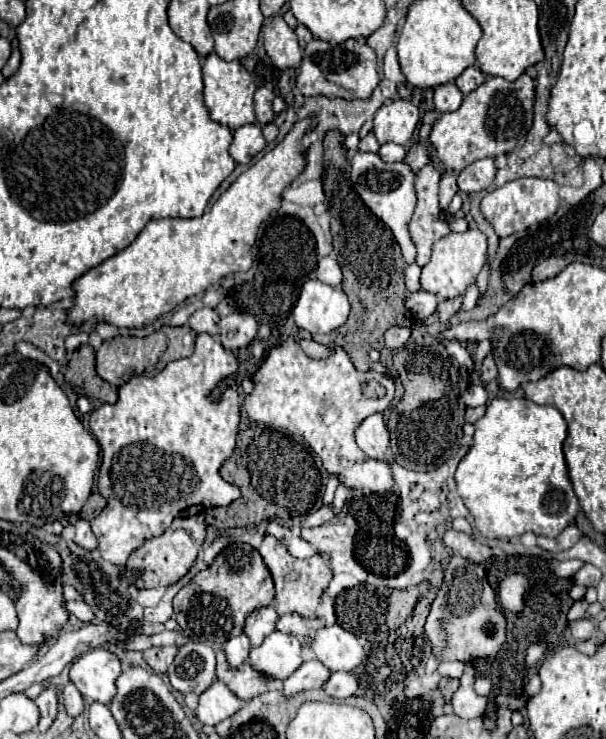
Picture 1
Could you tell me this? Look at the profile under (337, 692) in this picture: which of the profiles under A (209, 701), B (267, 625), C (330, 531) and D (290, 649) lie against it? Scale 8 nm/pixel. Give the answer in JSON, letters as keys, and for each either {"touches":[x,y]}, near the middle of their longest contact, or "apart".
{"A":"apart","B":"apart","C":"apart","D":"apart"}

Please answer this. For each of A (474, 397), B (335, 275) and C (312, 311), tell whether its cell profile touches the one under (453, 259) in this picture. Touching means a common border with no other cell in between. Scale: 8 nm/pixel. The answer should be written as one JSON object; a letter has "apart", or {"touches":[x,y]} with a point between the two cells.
{"A":"apart","B":"apart","C":"apart"}

